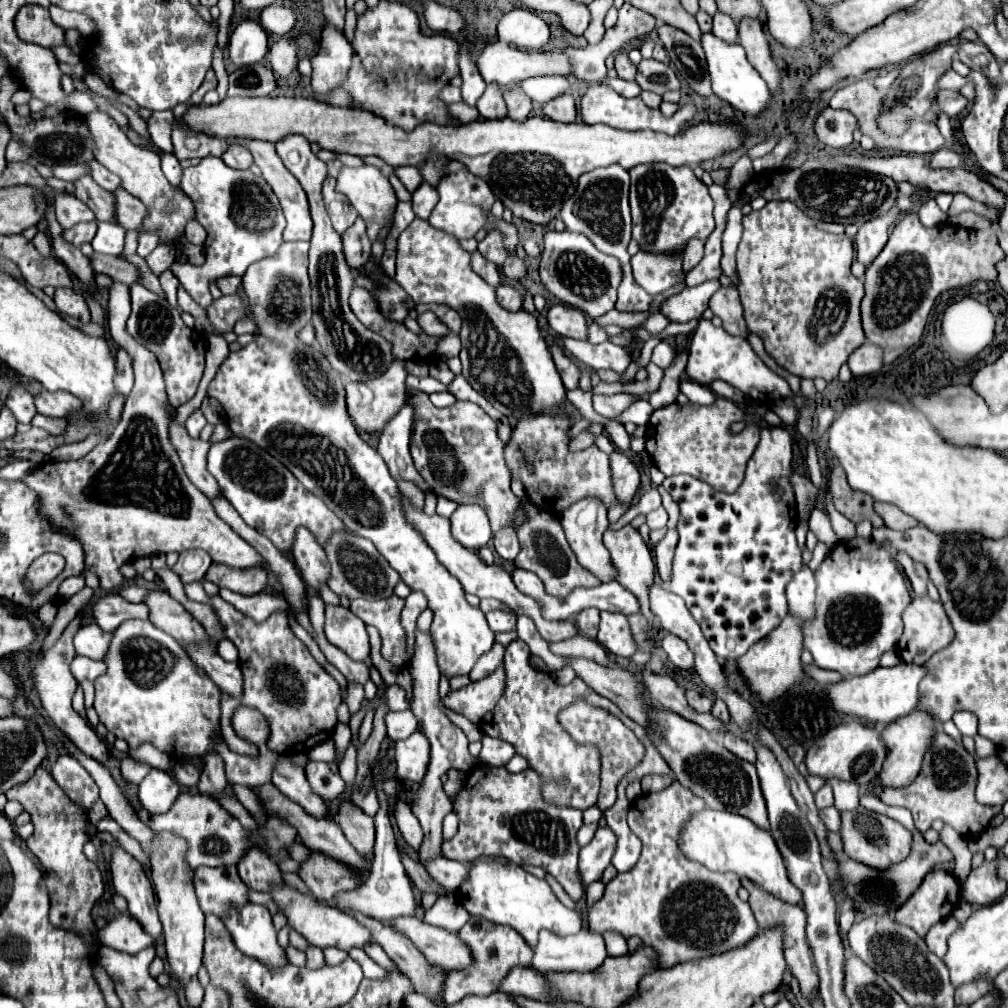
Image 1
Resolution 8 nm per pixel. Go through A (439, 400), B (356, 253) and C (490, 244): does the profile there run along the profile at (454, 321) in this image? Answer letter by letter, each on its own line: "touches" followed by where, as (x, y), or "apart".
A: apart
B: apart
C: apart

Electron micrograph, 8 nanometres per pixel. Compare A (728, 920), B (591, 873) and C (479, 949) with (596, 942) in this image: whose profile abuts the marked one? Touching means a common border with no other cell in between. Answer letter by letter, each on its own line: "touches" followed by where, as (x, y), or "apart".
A: touches (592, 931)
B: apart
C: touches (532, 957)

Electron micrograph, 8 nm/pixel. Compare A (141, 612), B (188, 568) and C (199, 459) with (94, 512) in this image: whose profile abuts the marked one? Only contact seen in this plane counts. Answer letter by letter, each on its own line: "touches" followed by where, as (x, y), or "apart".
A: touches (110, 592)
B: touches (201, 549)
C: touches (180, 461)

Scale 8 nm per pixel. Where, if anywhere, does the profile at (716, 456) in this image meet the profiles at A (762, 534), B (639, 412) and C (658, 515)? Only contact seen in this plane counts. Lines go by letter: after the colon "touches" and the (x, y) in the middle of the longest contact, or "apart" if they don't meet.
A: touches (711, 485)
B: touches (649, 418)
C: apart

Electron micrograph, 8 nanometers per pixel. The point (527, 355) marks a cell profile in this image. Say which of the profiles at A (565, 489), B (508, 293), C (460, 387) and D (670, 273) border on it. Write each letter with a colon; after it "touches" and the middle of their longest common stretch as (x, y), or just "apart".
A: touches (538, 412)
B: touches (503, 307)
C: touches (471, 386)
D: apart

